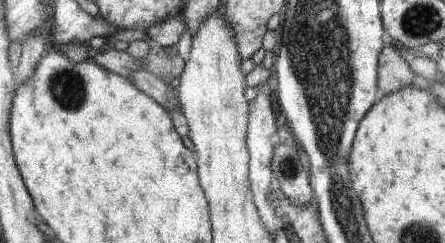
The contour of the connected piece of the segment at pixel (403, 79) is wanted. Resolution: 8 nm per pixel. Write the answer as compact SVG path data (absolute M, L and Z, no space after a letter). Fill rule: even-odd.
M393 45L382 47L377 72L378 88L383 93L381 96L412 85L415 73Z

